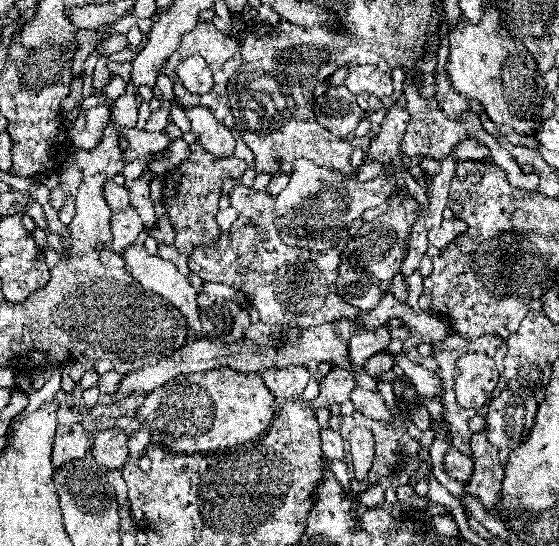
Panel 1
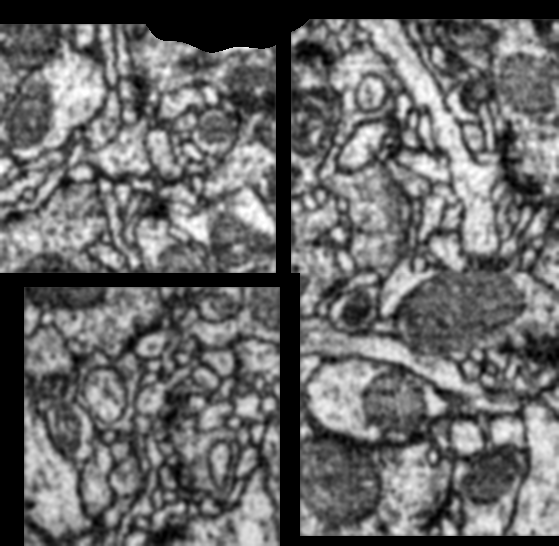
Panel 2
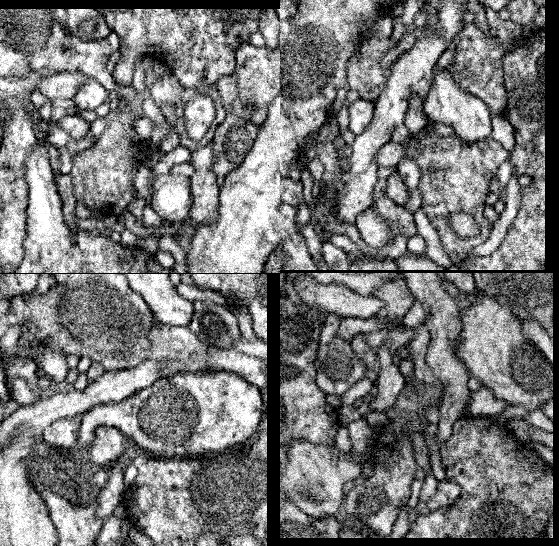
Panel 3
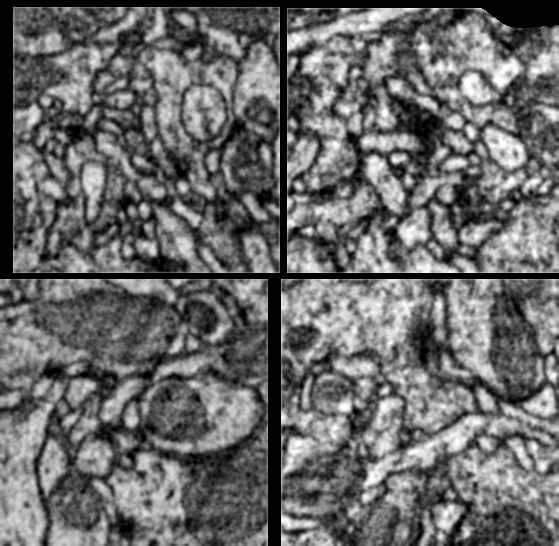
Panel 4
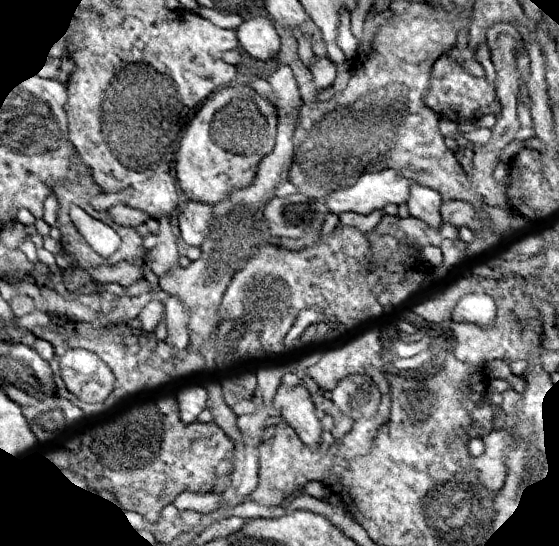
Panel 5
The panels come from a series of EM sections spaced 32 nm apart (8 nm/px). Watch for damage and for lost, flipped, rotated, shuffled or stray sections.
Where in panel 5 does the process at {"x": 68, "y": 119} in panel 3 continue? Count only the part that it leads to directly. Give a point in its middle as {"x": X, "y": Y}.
{"x": 125, "y": 273}

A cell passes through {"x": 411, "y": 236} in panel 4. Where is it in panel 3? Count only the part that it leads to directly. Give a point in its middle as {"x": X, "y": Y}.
{"x": 375, "y": 232}

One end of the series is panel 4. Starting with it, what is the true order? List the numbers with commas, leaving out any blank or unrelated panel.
4, 5, 1, 2, 3

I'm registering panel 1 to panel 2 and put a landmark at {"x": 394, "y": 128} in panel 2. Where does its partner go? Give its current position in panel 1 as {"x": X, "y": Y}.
{"x": 175, "y": 109}

